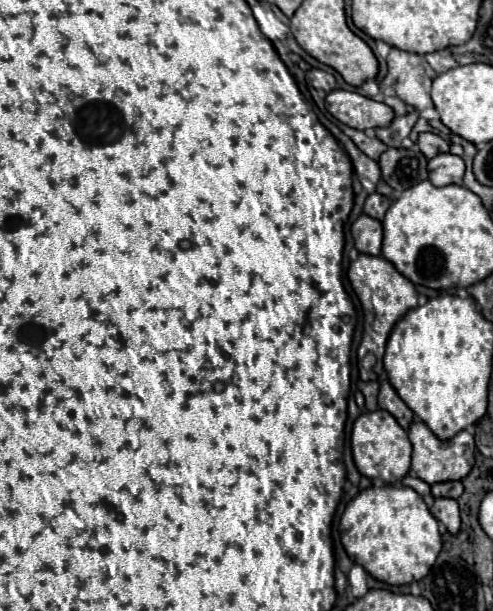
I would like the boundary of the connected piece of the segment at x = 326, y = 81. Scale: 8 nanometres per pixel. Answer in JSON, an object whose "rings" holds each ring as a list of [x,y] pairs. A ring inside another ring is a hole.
{"rings":[[[310,69],[310,71],[306,71],[306,79],[312,83],[312,87],[316,87],[316,89],[322,89],[322,91],[332,91],[332,89],[336,89],[336,79],[334,79],[334,75],[330,75],[330,73],[326,73],[326,71],[320,71],[320,69]]]}

